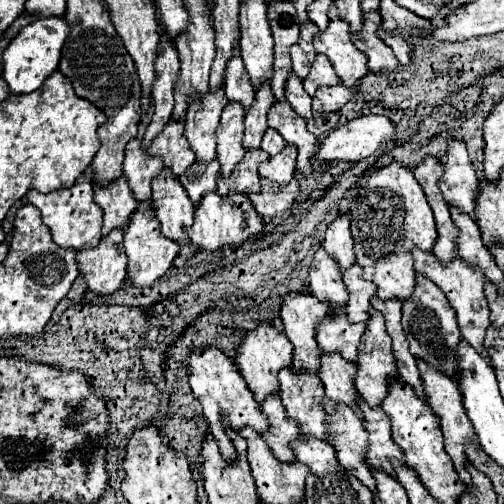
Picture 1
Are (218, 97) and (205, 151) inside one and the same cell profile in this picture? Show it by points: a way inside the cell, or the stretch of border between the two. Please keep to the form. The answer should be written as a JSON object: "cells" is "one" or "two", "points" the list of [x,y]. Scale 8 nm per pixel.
{"cells":"one","points":[[214,114],[197,136]]}

